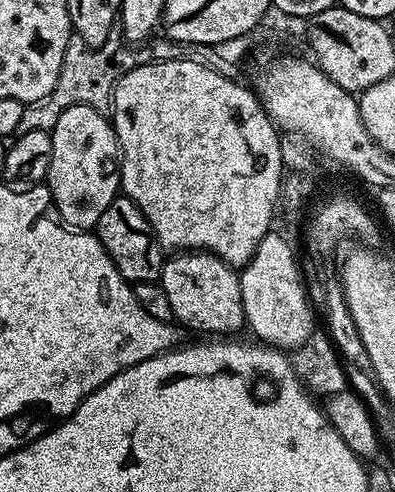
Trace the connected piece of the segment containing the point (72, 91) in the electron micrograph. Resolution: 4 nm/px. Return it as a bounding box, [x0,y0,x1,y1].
[17,32,123,136]

